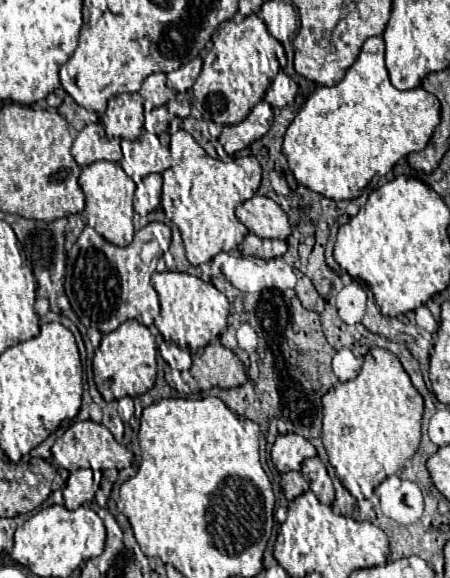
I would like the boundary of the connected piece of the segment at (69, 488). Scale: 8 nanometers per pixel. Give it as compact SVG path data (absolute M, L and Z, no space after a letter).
M76 470L70 474L66 488L64 488L64 506L68 510L76 510L78 506L92 502L96 493L93 486L92 470Z

